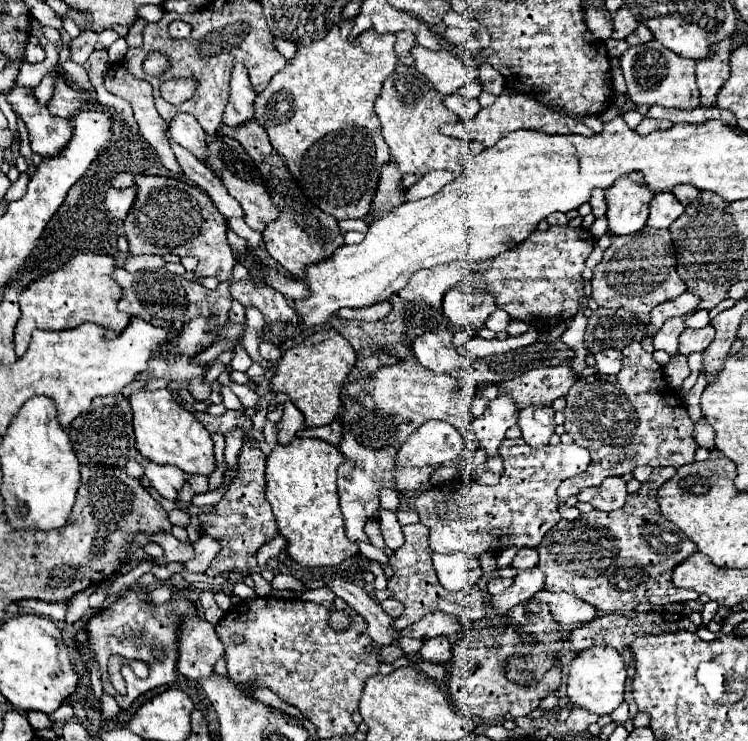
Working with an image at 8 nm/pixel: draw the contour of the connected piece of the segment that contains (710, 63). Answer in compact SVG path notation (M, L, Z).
M724 39L716 45L714 53L702 61L696 63L696 75L698 75L698 87L700 87L700 105L716 105L718 89L728 81L730 77L730 57L732 53L732 41Z

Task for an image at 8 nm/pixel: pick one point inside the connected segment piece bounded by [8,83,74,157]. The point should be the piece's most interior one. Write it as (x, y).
(49, 135)

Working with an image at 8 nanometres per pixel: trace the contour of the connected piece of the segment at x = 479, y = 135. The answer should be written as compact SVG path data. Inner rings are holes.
M508 91L498 95L498 99L490 107L482 107L474 121L446 123L446 125L440 127L440 133L442 135L450 135L450 137L458 137L458 139L466 139L466 141L480 141L486 147L492 147L498 139L502 139L504 135L508 135L512 131L518 131L518 129L532 129L532 131L560 133L560 135L566 135L566 133L592 135L592 131L586 125L574 121L572 117L562 117L558 113L552 113L548 107L538 103L534 97L530 97L530 95L516 95L516 93L508 93Z

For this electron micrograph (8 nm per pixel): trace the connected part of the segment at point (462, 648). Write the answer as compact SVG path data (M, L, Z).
M488 627L488 629L474 629L468 637L460 639L454 645L454 665L450 669L450 697L458 705L458 711L466 717L480 717L480 719L494 719L498 715L514 715L522 717L538 707L538 703L550 693L560 687L560 673L558 661L554 669L550 669L544 679L536 687L516 685L506 679L506 661L510 655L526 655L534 647L534 637L520 637L512 627Z

